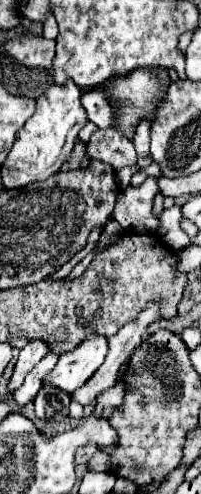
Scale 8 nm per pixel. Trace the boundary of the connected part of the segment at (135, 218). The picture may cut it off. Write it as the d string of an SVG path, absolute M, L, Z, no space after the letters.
M147 177L139 187L121 189L113 219L127 231L135 233L159 233L159 217L153 213L153 197L159 193L157 177Z

